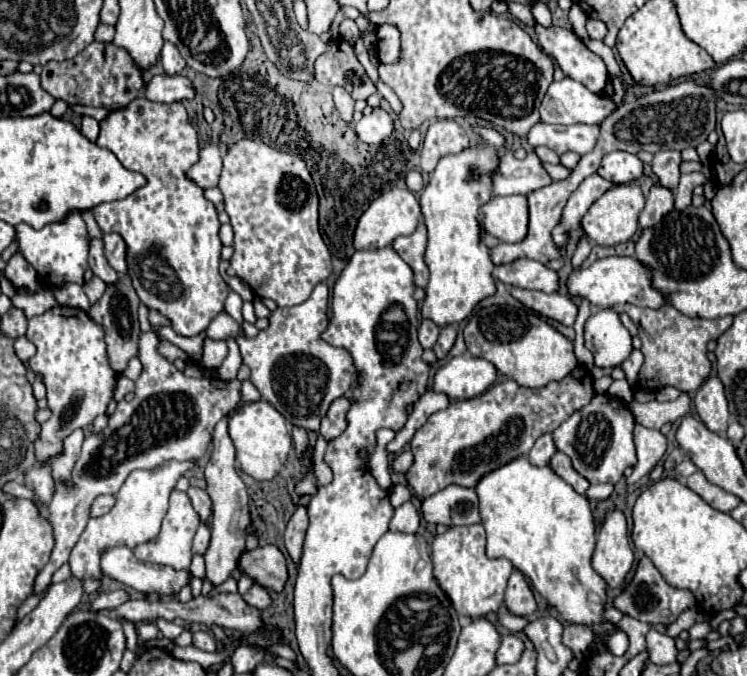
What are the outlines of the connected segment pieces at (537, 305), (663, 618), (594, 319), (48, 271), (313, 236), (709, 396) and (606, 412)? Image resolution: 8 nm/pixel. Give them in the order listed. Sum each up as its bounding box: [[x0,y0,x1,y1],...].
[[511,287,577,325],[615,557,695,627],[585,309,631,369],[15,213,89,287],[219,139,331,307],[695,375,727,433],[553,395,637,483]]

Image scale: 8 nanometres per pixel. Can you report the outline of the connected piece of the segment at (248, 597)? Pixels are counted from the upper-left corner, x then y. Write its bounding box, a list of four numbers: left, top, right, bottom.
[243,585,271,609]

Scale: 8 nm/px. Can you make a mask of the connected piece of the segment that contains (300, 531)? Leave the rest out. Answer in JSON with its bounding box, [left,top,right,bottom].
[285,507,309,563]

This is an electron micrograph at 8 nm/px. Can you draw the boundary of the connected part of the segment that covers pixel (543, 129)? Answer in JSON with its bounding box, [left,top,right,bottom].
[527,123,599,155]

